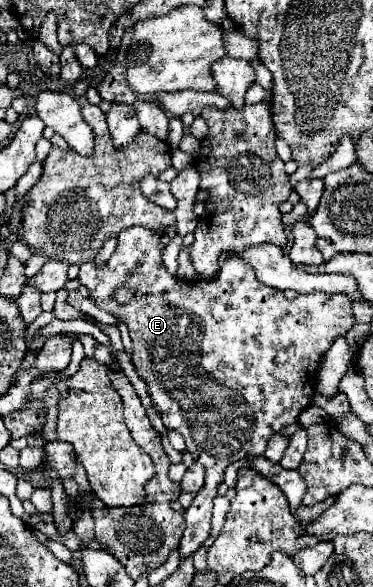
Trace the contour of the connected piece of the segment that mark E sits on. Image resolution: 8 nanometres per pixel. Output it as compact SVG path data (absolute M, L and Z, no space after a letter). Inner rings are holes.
M128 227L128 229L122 229L118 233L118 245L116 245L116 251L112 253L112 257L108 259L108 263L104 267L98 267L94 261L86 261L80 265L80 283L86 285L94 297L94 303L112 313L114 317L118 317L120 321L124 321L130 329L130 339L132 339L132 363L138 371L138 375L146 381L148 385L148 395L150 399L154 401L156 409L162 413L162 421L168 429L174 429L178 431L184 441L186 441L186 449L192 453L194 461L200 461L206 469L206 483L204 487L196 493L192 505L186 509L184 513L184 519L186 519L186 529L184 529L184 535L182 535L182 541L180 541L180 559L186 559L190 557L208 537L210 537L210 519L212 519L212 499L216 497L216 487L218 483L222 483L222 475L224 475L224 469L232 463L232 461L238 461L246 455L262 455L264 449L266 449L266 443L268 439L280 431L280 427L284 425L290 425L290 423L296 423L298 421L298 415L304 407L310 405L310 399L312 399L312 393L314 393L314 385L316 385L316 375L318 373L318 365L320 365L320 357L324 355L324 349L328 349L328 345L332 343L332 337L340 337L340 335L346 335L350 331L350 327L354 325L354 319L352 319L352 313L350 313L350 301L348 297L340 297L340 295L332 295L332 293L310 293L310 295L298 295L294 299L286 299L282 291L274 289L274 287L268 287L264 283L260 283L252 271L252 267L238 255L232 255L220 269L218 277L212 279L212 281L182 281L178 279L176 275L168 273L168 269L164 267L162 263L162 237L150 229L144 229L144 227ZM118 285L128 285L136 297L128 303L128 305L120 305L114 301L112 293Z

